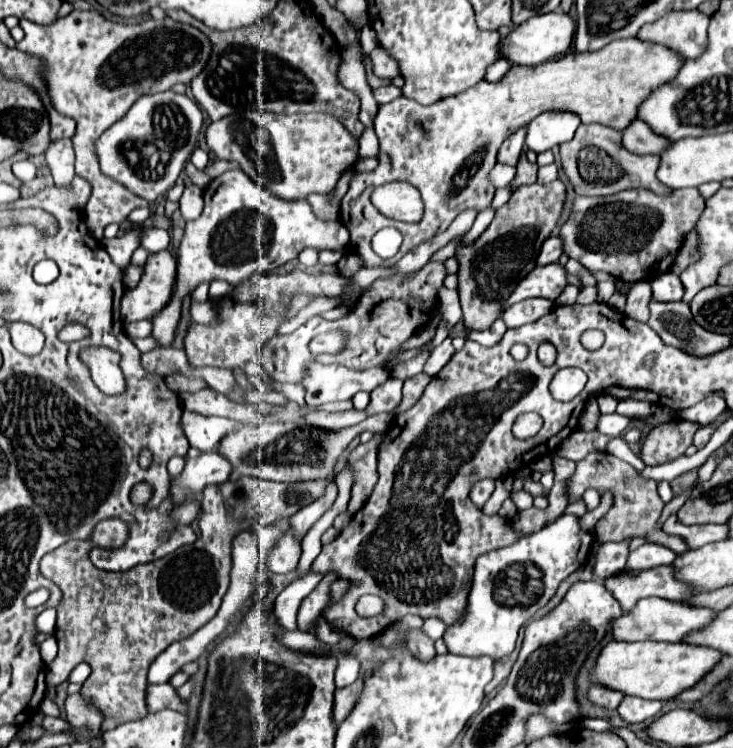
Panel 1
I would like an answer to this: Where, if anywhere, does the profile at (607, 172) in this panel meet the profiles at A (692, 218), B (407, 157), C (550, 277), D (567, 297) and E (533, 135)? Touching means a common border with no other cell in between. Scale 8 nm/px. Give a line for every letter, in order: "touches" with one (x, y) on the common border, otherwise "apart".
A: touches (624, 190)
B: touches (603, 124)
C: apart
D: apart
E: touches (572, 138)

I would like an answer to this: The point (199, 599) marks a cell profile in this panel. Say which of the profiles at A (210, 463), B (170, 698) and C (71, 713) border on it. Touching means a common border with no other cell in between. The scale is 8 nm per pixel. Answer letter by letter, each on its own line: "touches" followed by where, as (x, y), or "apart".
A: touches (213, 484)
B: touches (144, 699)
C: touches (94, 707)

